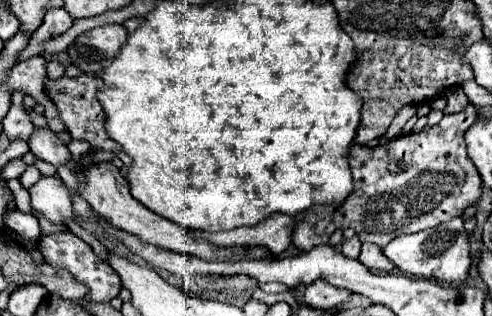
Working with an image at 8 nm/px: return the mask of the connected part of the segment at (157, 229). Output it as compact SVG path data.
M104 162L104 164L98 164L98 166L90 166L84 170L84 176L86 176L86 184L80 186L78 180L74 178L72 170L76 168L76 164L66 164L66 166L60 166L58 168L58 174L62 178L62 182L66 184L68 190L76 190L84 200L88 200L88 204L102 216L106 216L110 220L112 226L124 230L124 232L130 232L138 238L142 238L144 242L150 242L150 244L156 244L156 246L162 246L166 250L174 250L174 252L184 252L184 254L194 254L194 256L200 256L200 258L206 258L206 260L229 260L238 259L240 252L238 250L232 250L232 246L218 246L218 244L210 244L208 240L202 240L202 238L194 238L190 236L188 228L184 226L178 226L174 224L172 220L148 210L146 206L142 206L138 200L132 198L128 186L126 186L126 180L122 178L120 170L112 164L112 162Z

